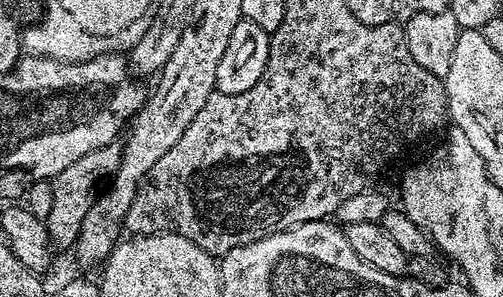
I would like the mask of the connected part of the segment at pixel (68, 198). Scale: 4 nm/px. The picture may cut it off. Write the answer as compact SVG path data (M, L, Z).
M114 141L99 149L91 149L91 153L79 157L79 161L74 161L71 165L67 165L67 169L63 169L63 173L59 173L56 179L52 180L55 198L51 201L51 213L44 221L45 227L49 231L49 241L54 248L72 248L76 244L79 233L83 229L83 217L87 217L87 213L91 213L91 209L97 201L99 188L119 169L121 148L122 144Z

